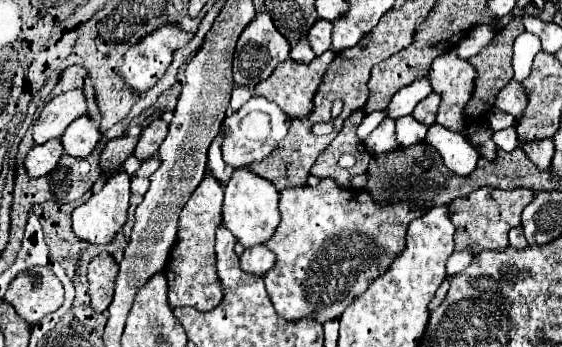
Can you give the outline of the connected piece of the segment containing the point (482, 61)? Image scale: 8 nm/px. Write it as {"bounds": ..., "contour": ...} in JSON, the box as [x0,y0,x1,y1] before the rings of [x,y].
{"bounds":[464,18,524,118],"contour":[[[516,18],[516,20],[510,22],[504,30],[500,30],[500,32],[494,36],[494,40],[492,40],[486,48],[482,48],[476,56],[468,58],[468,62],[470,62],[470,64],[474,66],[474,70],[476,70],[474,92],[472,92],[470,102],[468,102],[466,108],[464,108],[464,114],[466,114],[468,118],[474,118],[474,116],[478,118],[478,116],[488,114],[488,112],[492,110],[492,106],[494,106],[494,100],[496,100],[496,94],[500,92],[500,88],[504,88],[504,86],[512,80],[512,64],[510,64],[510,60],[512,60],[512,44],[514,44],[514,38],[520,36],[522,32],[524,32],[522,20]]]}

